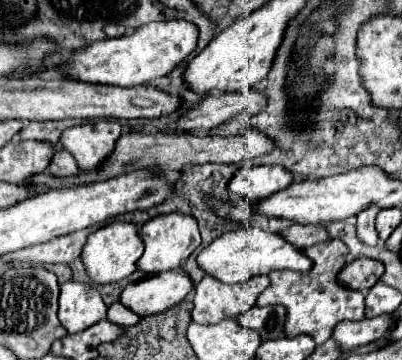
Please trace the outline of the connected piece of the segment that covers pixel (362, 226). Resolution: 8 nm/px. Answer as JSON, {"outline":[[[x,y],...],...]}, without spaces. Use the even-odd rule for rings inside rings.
{"outline":[[[366,208],[358,214],[358,222],[356,222],[356,234],[358,234],[358,240],[362,244],[368,244],[368,246],[376,246],[380,242],[378,238],[378,232],[374,228],[374,218],[376,214],[380,212],[380,208]]]}

